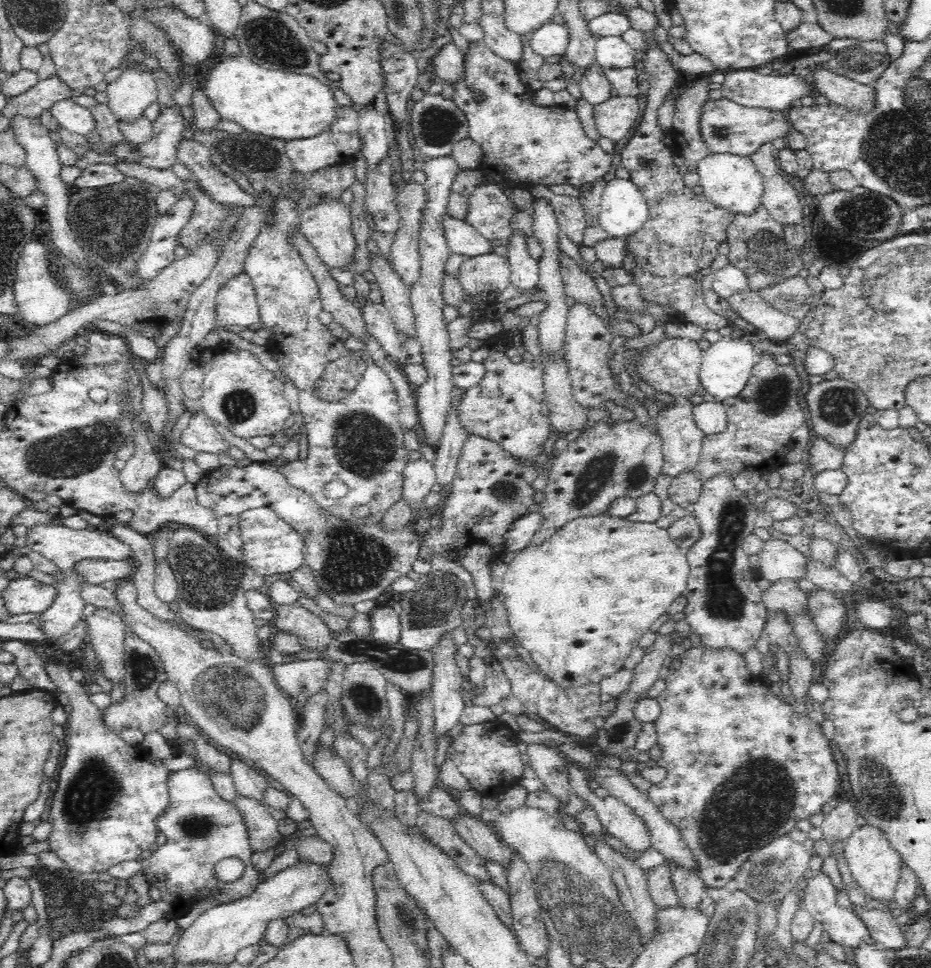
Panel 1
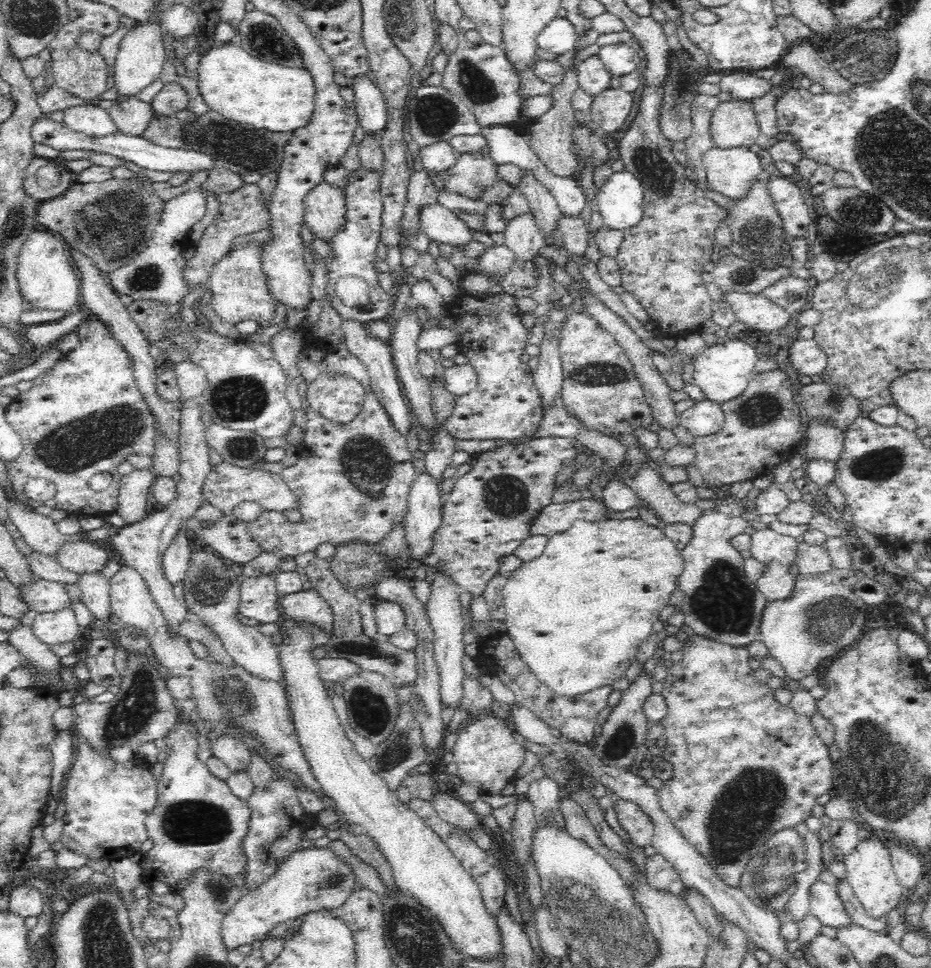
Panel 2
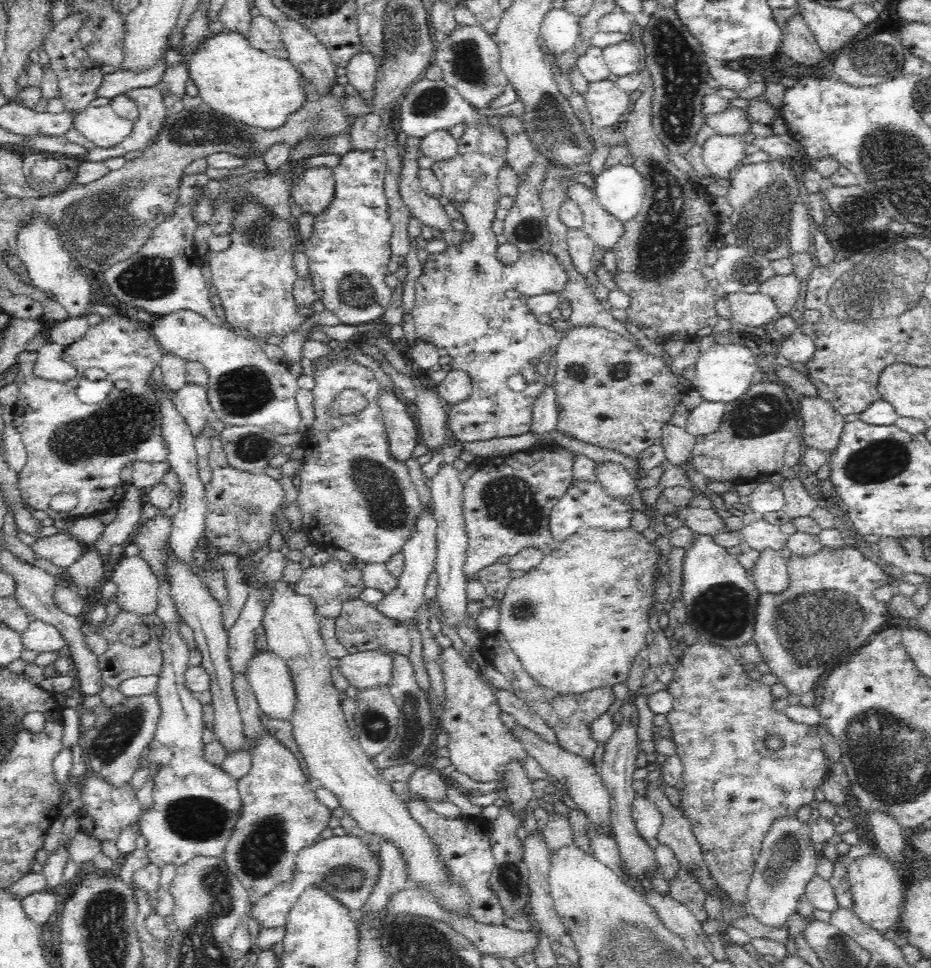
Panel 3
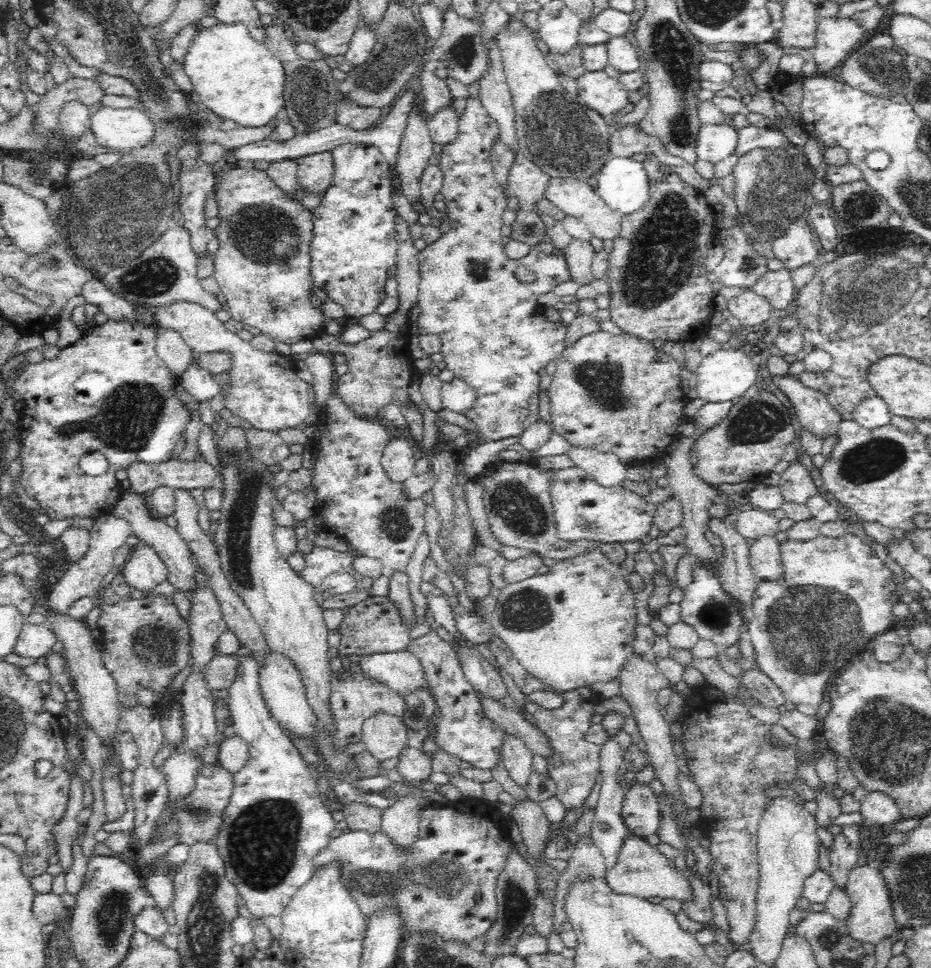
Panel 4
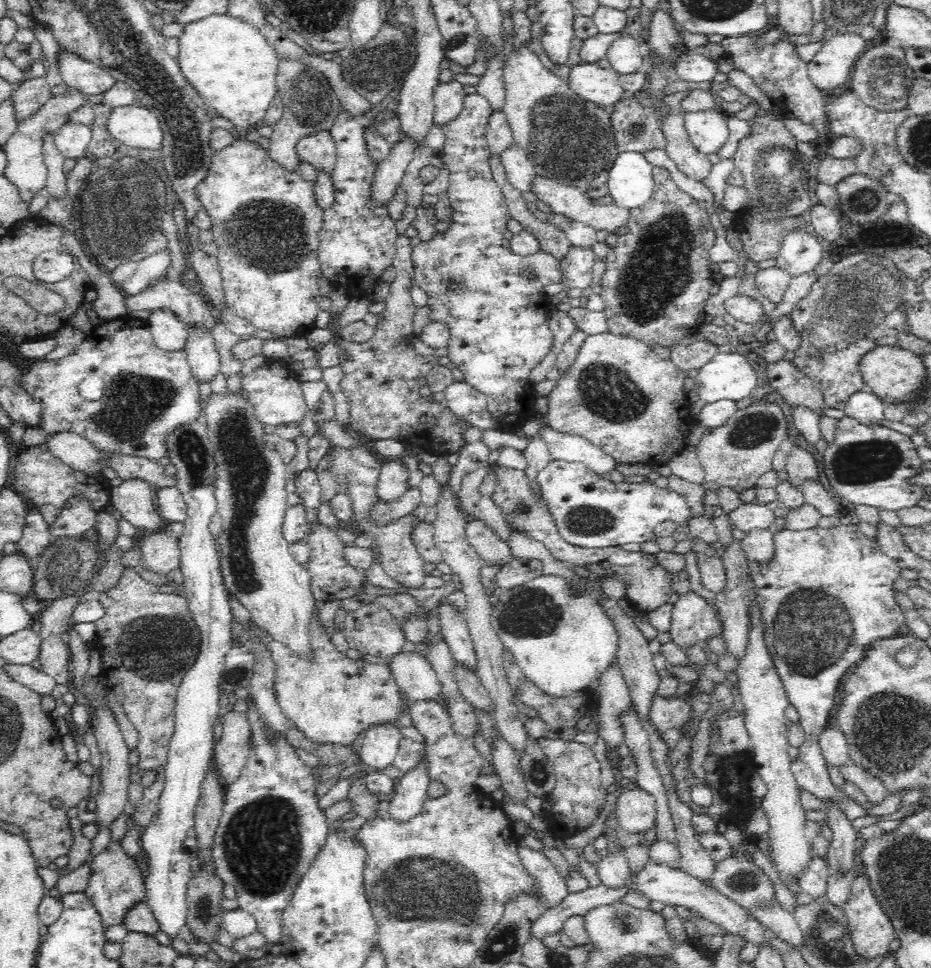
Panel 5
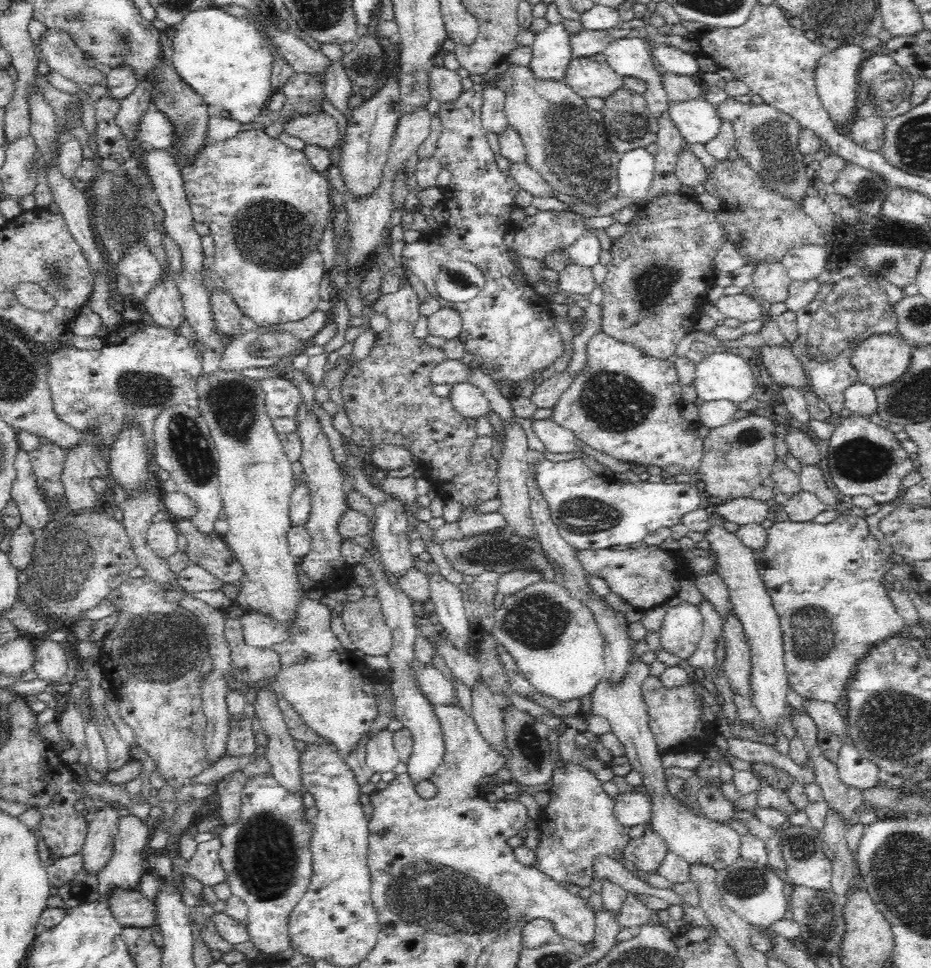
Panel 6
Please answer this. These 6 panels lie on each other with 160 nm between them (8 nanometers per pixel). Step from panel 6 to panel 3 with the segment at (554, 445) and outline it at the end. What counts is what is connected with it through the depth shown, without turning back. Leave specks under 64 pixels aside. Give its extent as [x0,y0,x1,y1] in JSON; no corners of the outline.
[598,461,637,500]

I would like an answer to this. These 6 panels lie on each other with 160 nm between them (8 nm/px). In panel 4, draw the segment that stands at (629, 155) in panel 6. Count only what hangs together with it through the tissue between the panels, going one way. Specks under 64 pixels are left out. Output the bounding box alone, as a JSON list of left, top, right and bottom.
[595,157,650,215]

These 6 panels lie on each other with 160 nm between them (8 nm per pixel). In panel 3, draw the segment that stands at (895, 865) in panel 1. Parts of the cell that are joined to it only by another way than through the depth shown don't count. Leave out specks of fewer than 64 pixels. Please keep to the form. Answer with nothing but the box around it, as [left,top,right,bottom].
[846,852,906,933]

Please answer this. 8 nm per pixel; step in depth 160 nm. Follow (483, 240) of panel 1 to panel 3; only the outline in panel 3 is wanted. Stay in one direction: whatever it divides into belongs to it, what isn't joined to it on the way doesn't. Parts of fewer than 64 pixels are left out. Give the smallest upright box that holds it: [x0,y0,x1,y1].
[400,138,452,232]

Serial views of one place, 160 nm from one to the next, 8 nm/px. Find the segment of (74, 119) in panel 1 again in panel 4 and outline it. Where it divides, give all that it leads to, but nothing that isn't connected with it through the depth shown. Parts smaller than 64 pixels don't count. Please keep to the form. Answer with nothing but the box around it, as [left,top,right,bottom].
[87,106,154,152]

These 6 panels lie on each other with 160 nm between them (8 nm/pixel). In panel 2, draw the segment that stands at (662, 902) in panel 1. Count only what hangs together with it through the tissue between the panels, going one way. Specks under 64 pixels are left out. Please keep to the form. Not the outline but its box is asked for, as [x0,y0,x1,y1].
[643,851,686,896]

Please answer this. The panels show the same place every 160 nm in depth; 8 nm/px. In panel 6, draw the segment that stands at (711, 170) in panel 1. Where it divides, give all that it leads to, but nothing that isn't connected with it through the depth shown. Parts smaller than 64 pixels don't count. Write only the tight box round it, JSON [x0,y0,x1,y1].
[670,100,723,143]

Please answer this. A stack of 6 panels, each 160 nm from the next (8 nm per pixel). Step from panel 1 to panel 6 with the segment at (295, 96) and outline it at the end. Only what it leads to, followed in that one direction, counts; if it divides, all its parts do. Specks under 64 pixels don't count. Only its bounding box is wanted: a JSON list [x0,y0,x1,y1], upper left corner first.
[170,8,275,124]

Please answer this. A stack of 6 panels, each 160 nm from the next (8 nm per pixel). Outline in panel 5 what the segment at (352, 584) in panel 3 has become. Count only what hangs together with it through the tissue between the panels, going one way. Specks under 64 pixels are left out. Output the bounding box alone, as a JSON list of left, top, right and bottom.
[305,522,367,604]

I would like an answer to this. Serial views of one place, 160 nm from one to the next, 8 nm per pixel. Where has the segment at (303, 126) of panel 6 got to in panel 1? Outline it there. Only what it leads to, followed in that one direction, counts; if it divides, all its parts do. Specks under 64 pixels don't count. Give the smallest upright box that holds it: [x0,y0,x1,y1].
[299,200,356,270]

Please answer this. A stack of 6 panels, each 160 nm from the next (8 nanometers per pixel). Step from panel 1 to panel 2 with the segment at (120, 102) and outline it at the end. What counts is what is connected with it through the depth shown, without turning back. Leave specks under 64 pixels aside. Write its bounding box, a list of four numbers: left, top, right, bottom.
[114,23,167,100]

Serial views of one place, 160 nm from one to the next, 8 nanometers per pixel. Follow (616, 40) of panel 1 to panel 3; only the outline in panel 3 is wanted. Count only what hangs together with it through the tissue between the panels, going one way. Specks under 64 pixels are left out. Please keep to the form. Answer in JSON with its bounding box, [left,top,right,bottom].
[603,42,642,77]

